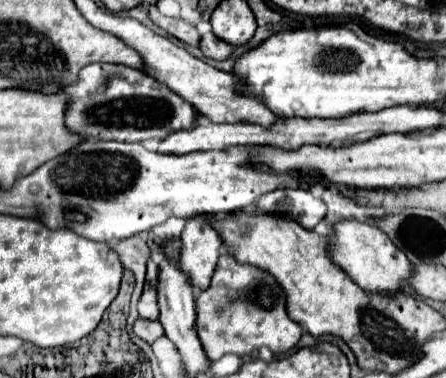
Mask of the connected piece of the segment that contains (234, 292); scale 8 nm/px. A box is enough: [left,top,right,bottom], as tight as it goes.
[196,254,302,360]

